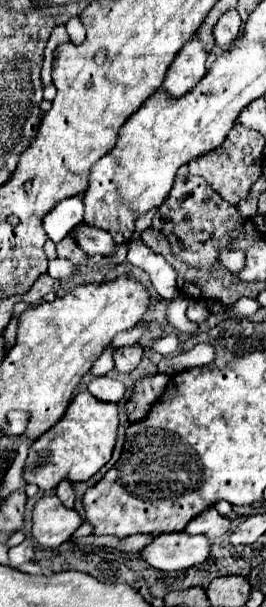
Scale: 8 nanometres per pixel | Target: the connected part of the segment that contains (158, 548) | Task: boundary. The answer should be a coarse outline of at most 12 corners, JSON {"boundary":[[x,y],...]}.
{"boundary":[[186,532],[156,536],[142,550],[164,572],[198,566],[210,538]]}

